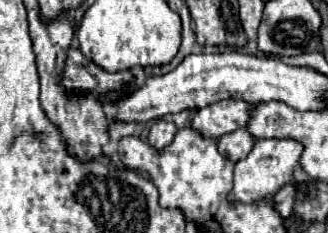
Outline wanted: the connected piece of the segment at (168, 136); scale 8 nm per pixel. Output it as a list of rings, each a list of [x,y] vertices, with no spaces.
[[[159,119],[159,121],[149,129],[147,143],[149,143],[151,147],[155,147],[155,149],[163,149],[163,147],[167,147],[167,145],[173,141],[175,133],[177,133],[177,127],[175,127],[171,121]]]

